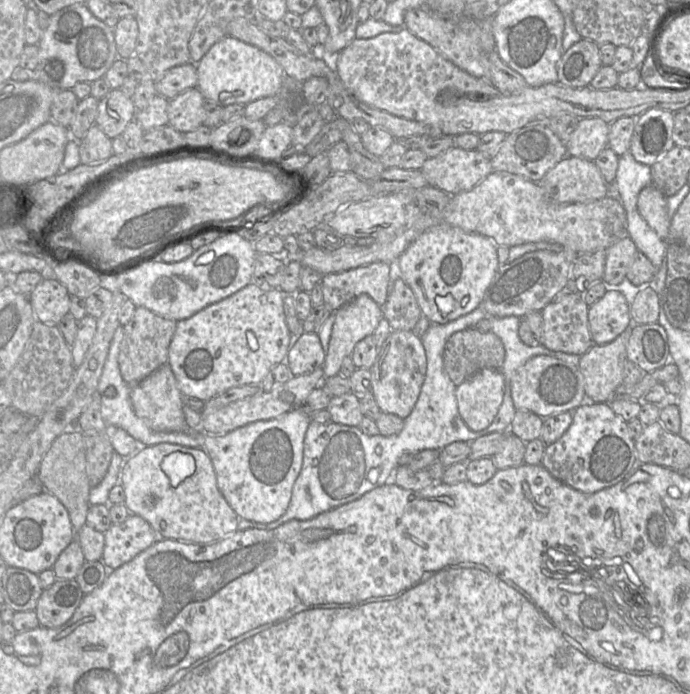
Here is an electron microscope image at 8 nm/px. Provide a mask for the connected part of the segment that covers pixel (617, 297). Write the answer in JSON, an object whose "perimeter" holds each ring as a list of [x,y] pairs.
{"perimeter":[[[608,289],[602,298],[589,306],[588,323],[594,344],[604,345],[616,339],[633,324],[626,297],[620,291]]]}

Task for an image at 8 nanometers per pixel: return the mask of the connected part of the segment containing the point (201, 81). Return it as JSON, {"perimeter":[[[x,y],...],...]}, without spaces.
{"perimeter":[[[230,36],[216,42],[195,67],[196,88],[207,102],[222,107],[231,104],[246,105],[273,96],[278,93],[283,81],[283,69],[269,54]]]}

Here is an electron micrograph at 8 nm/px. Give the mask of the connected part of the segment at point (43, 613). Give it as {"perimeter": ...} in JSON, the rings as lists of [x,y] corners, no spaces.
{"perimeter":[[[56,578],[38,600],[35,611],[40,626],[57,628],[64,625],[73,616],[84,595],[75,578]]]}

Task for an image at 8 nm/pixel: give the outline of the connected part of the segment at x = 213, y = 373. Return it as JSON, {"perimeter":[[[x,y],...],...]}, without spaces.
{"perimeter":[[[250,282],[232,295],[178,321],[167,363],[182,395],[206,402],[233,387],[259,385],[274,366],[284,362],[291,333],[286,324],[283,298],[284,294],[278,288],[262,289]]]}

